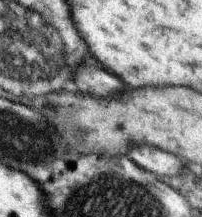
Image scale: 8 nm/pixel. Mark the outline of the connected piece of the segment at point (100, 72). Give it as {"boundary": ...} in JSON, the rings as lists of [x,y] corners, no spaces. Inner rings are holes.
{"boundary":[[[82,63],[73,78],[78,90],[92,92],[94,96],[112,96],[124,90],[124,82],[98,64]]]}

